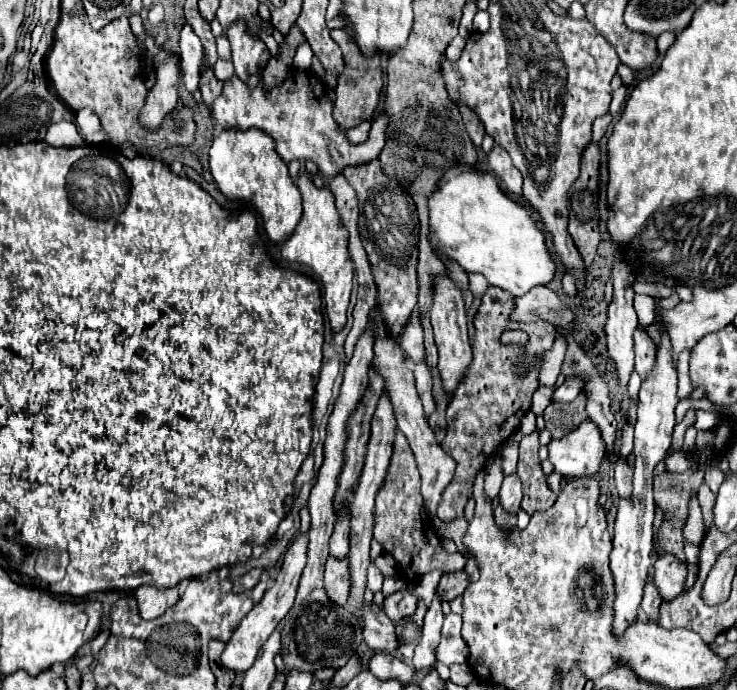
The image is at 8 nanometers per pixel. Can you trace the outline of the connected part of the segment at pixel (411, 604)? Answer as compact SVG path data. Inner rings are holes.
M408 590L394 592L384 600L384 612L392 622L398 622L404 616L410 616L416 610L416 598Z

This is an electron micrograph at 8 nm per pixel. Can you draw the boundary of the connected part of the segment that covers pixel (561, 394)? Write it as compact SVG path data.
M568 378L562 386L558 386L558 388L554 390L552 400L554 400L554 402L570 402L570 400L574 400L574 398L580 394L578 388L582 388L582 380L578 380L578 378Z

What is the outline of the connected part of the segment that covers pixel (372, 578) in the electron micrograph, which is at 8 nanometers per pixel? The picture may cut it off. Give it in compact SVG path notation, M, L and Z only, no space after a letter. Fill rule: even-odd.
M372 562L370 568L368 568L368 588L370 588L372 592L380 590L380 588L382 588L382 580L384 580L382 572L380 572L380 570L376 568L376 564Z

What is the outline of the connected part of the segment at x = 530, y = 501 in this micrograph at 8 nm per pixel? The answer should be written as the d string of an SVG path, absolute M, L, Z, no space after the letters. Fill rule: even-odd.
M532 432L528 436L522 436L520 442L520 460L518 460L518 470L516 474L522 478L524 484L524 500L522 508L532 514L536 510L548 510L556 494L550 490L546 476L540 468L540 458L538 458L538 432Z

